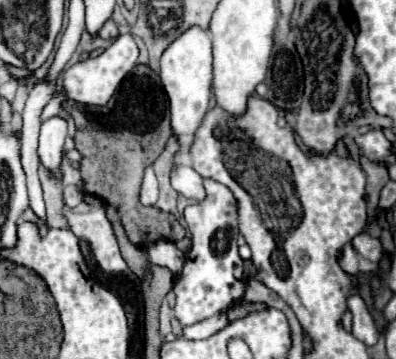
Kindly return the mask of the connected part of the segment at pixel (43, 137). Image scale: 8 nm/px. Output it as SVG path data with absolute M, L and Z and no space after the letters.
M56 115L42 121L38 157L44 163L44 167L50 169L56 177L60 177L60 161L66 135L68 135L68 121L64 117Z

